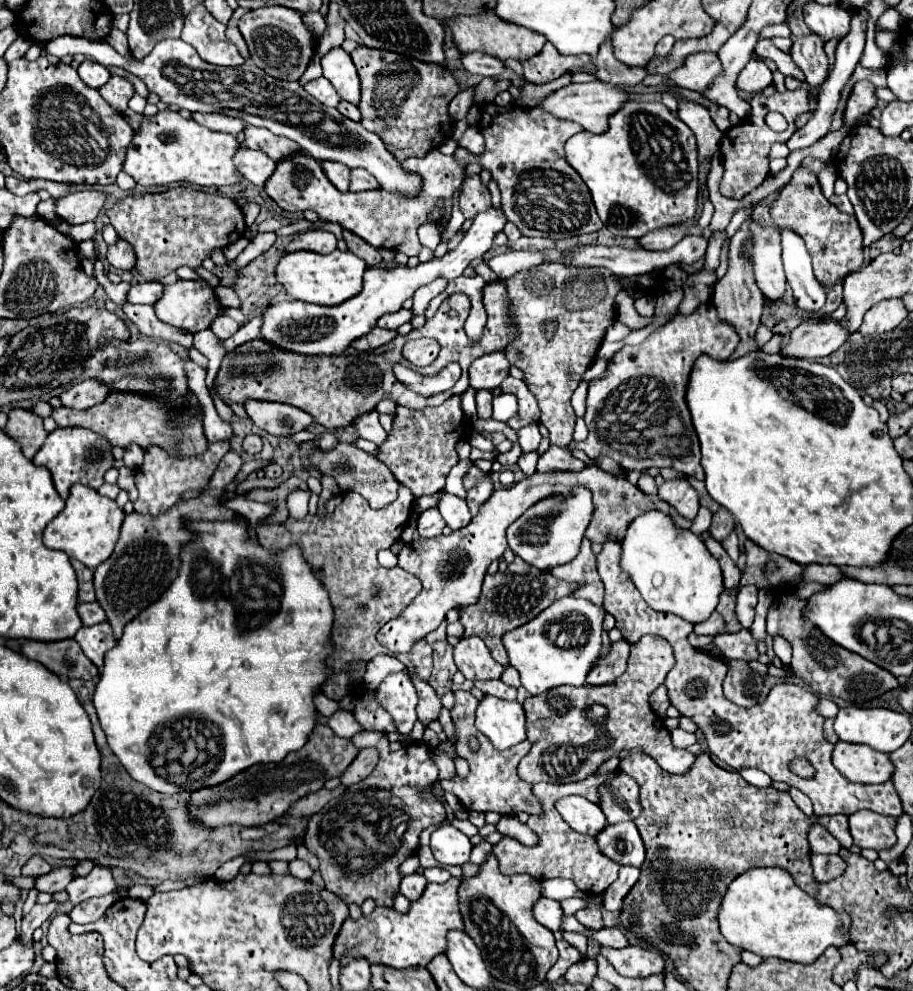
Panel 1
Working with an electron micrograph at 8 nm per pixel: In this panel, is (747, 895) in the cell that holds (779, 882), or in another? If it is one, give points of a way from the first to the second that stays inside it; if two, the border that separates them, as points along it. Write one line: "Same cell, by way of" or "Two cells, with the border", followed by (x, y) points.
Same cell, by way of (762, 883)

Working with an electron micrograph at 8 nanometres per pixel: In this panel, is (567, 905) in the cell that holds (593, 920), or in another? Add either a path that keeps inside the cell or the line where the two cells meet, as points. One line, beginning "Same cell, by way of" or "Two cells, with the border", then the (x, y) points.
Two cells, with the border (575, 916), (578, 910), (585, 908), (589, 904), (589, 899)

